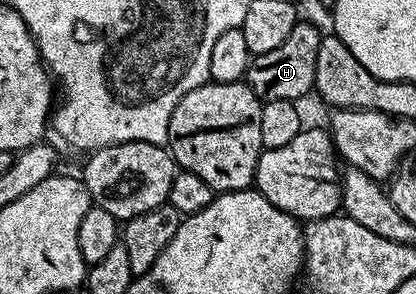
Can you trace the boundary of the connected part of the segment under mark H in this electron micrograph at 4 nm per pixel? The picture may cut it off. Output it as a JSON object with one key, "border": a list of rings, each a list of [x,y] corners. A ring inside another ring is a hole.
{"border":[[[297,20],[294,31],[274,51],[255,54],[248,67],[246,83],[254,90],[261,102],[282,99],[283,101],[299,102],[309,92],[313,92],[318,67],[318,47],[320,46],[321,30],[318,31],[310,22]]]}

